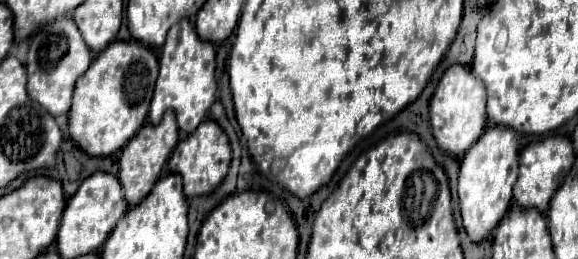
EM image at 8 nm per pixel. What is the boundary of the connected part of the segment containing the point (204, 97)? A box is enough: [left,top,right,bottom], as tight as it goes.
[150,19,218,135]

